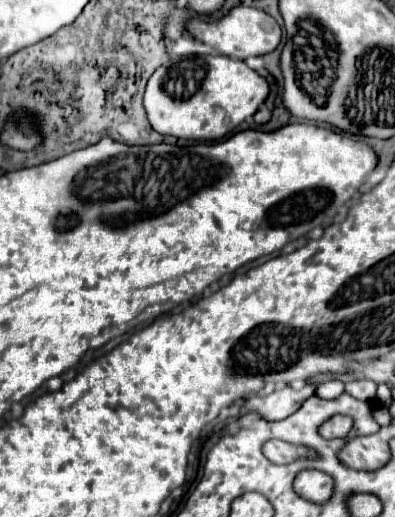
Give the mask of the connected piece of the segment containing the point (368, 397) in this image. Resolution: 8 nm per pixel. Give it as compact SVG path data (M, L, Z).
M359 379L359 381L351 381L345 385L345 391L357 399L365 399L365 401L373 401L375 391L377 391L377 383L369 381L369 379Z

